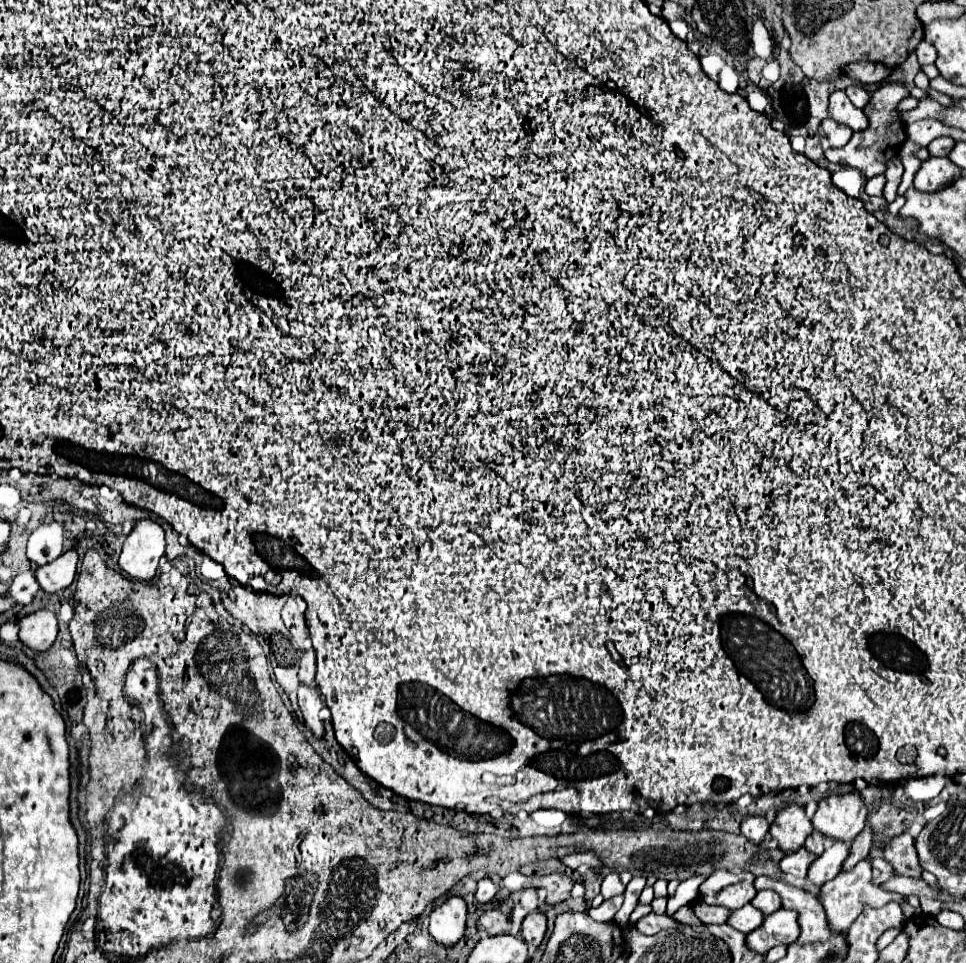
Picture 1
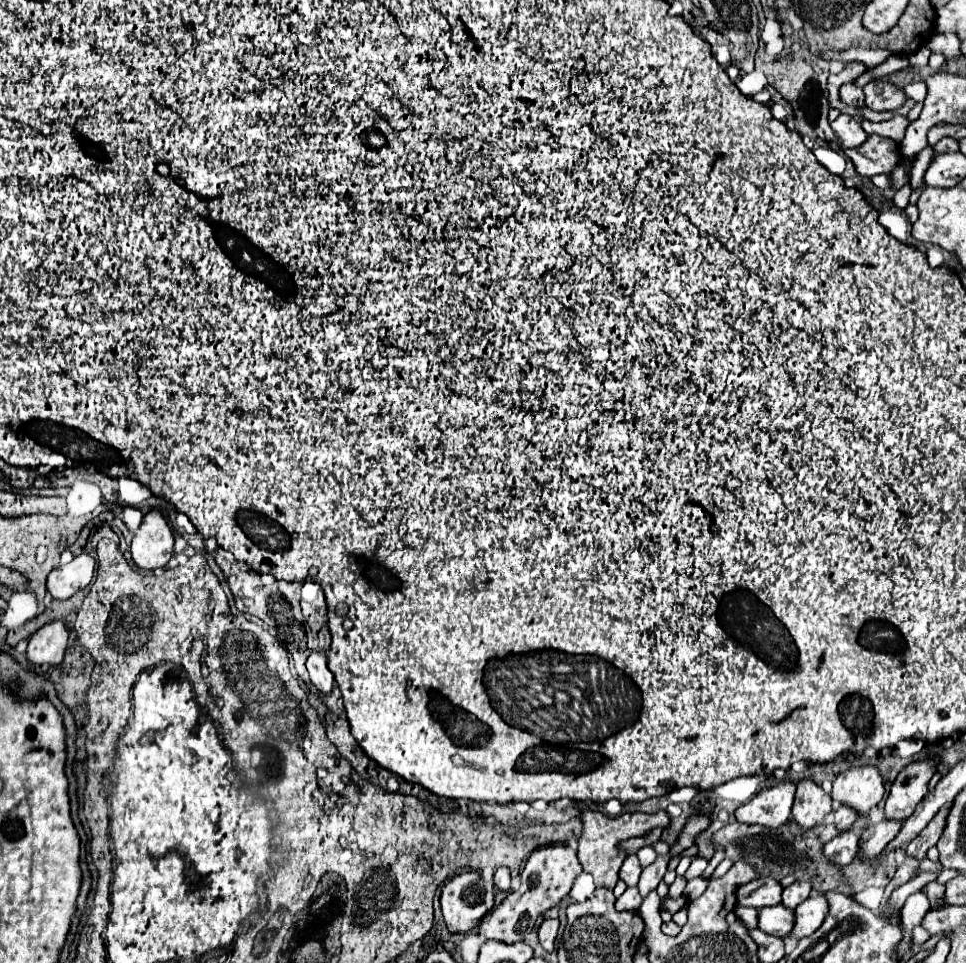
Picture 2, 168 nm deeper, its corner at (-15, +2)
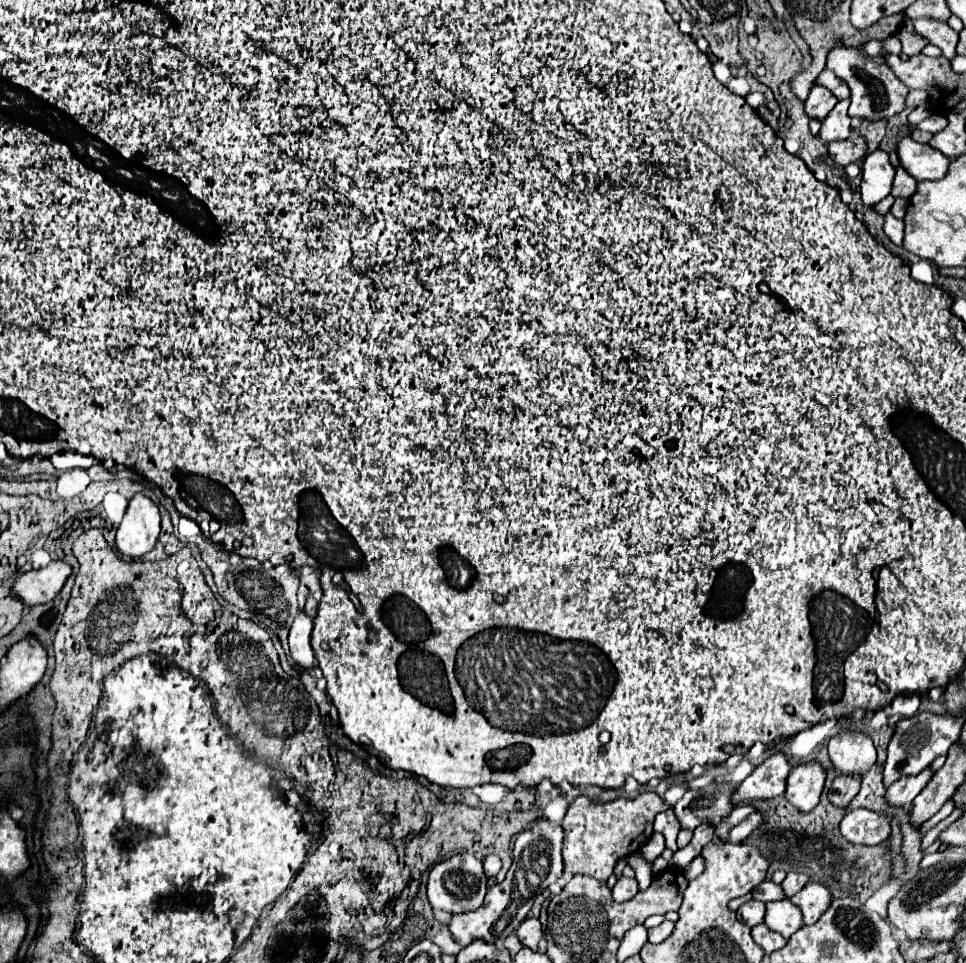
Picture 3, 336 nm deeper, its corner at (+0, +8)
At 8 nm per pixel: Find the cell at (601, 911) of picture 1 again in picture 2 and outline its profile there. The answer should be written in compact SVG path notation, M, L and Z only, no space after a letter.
M627 887L625 893L615 901L615 909L617 909L617 911L635 911L641 901L643 901L643 899L641 899L637 887Z

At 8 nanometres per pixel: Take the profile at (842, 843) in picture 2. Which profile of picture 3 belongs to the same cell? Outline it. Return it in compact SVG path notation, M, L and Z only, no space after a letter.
M858 807L842 819L840 833L850 843L880 845L890 837L890 821L892 819L882 811L870 811L870 809Z

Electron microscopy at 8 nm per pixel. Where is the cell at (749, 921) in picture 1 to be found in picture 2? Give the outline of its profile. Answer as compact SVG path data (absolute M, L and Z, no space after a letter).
M783 905L759 909L759 929L775 937L785 937L793 929L793 909Z

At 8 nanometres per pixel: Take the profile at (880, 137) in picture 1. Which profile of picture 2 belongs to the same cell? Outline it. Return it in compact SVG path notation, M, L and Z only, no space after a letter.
M869 135L861 147L843 151L855 165L857 173L863 177L875 177L881 173L889 173L903 161L899 151L899 143L887 137Z

